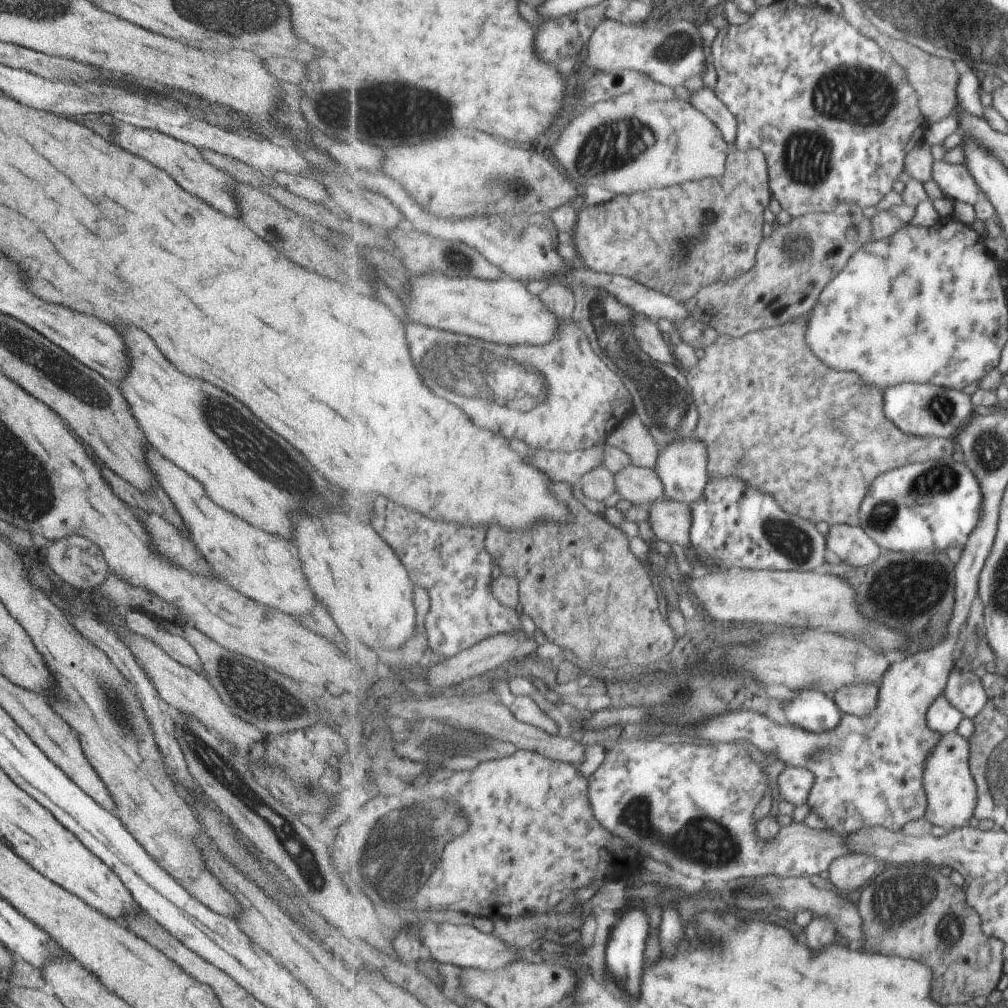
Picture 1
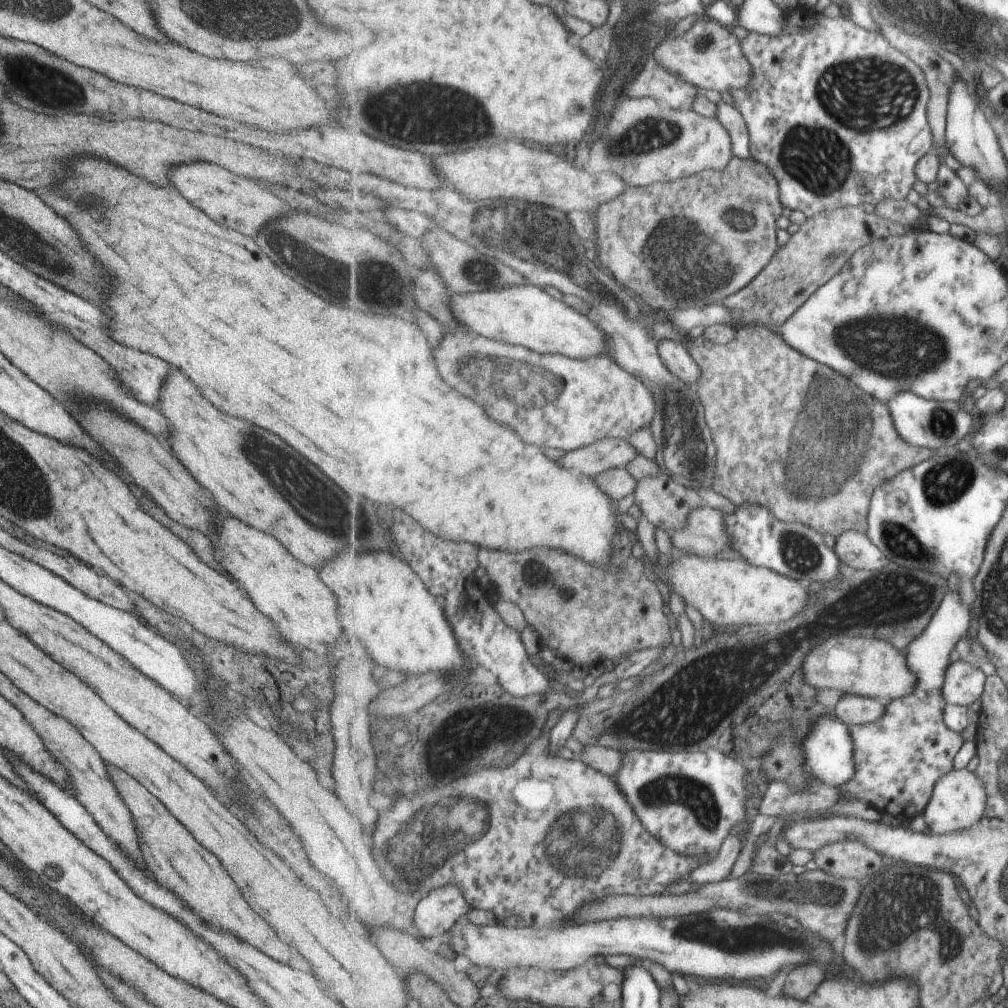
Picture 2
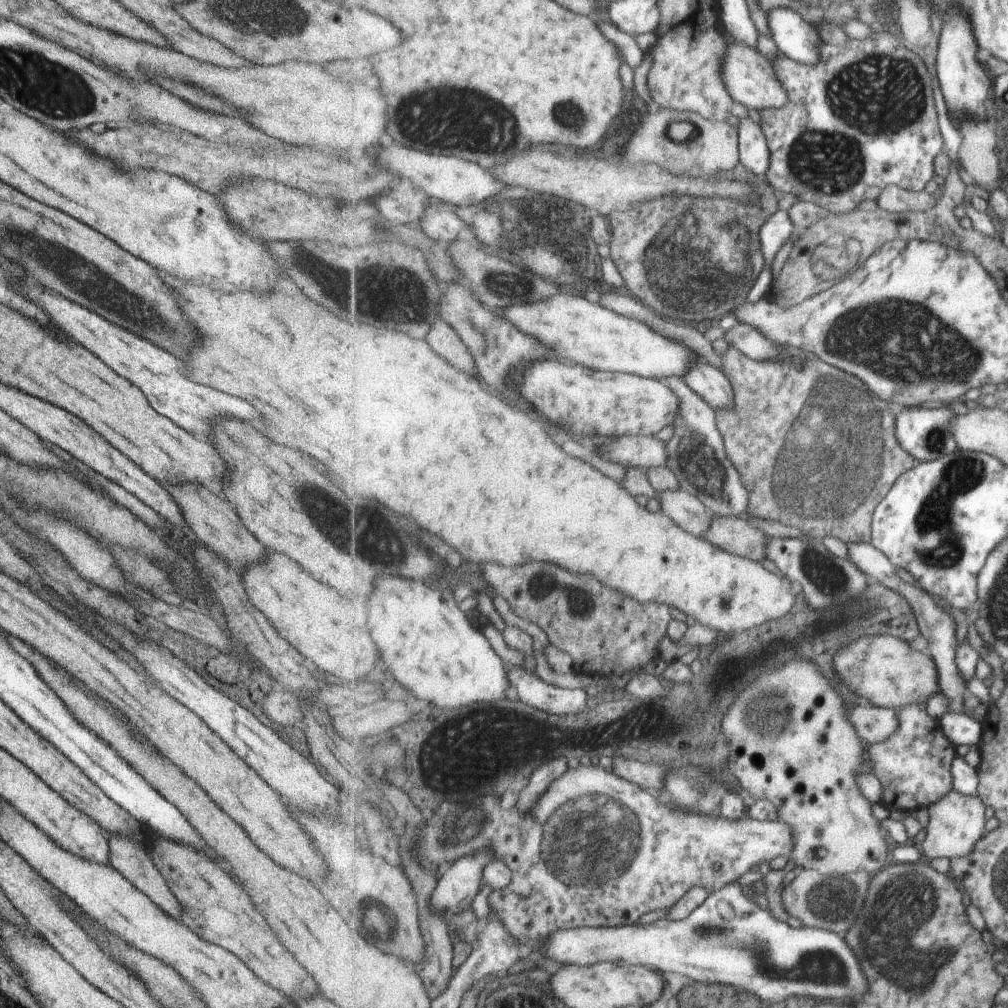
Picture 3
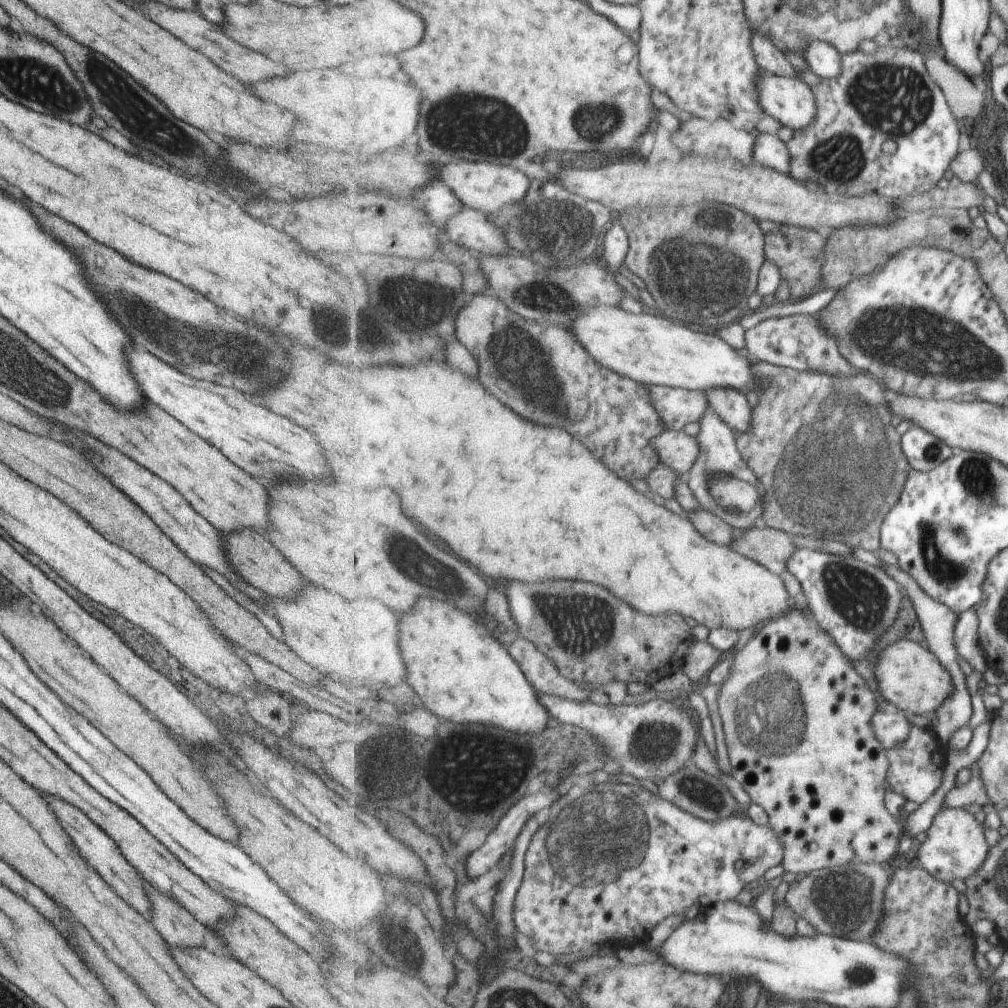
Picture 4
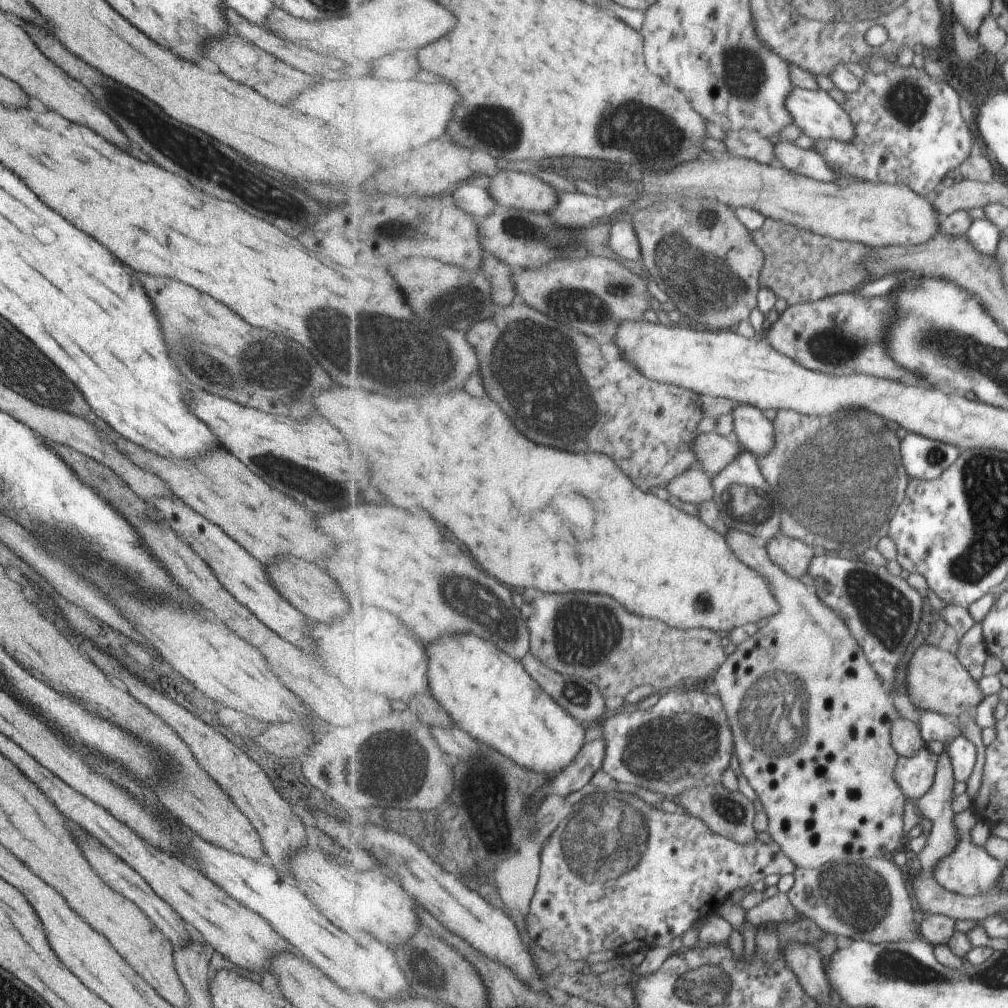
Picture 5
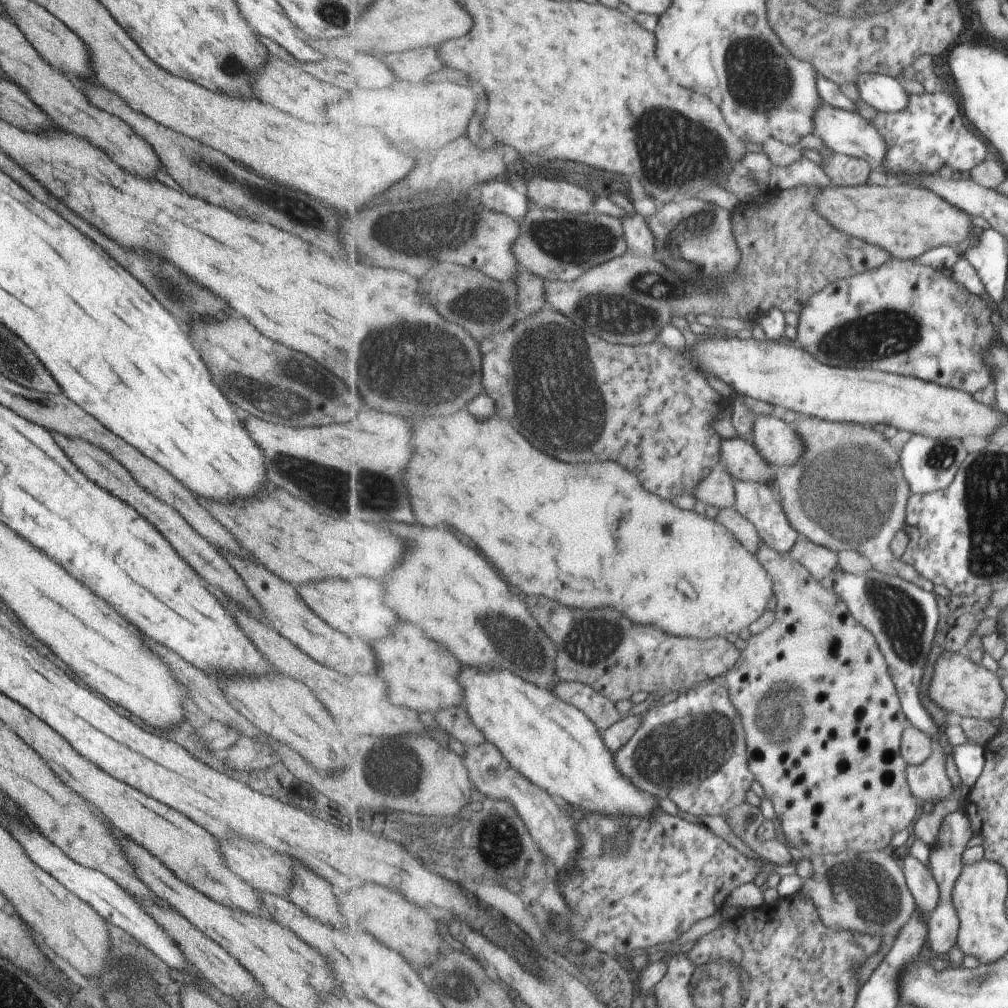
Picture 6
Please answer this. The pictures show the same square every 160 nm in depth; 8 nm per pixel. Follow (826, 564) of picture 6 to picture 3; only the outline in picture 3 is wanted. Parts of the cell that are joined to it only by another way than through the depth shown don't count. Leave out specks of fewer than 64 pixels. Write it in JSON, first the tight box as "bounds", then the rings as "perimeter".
{"bounds":[701,514,769,560],"perimeter":[[[737,514],[712,515],[710,527],[701,538],[734,555],[753,560],[766,558],[766,542],[769,537],[755,525],[749,524]]]}

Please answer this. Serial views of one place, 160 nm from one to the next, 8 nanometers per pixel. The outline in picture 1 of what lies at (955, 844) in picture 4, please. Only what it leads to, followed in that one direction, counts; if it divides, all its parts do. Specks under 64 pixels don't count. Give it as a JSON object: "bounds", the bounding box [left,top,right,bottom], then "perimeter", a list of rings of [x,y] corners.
{"bounds":[924,732,980,830],"perimeter":[[[947,732],[941,736],[936,747],[931,750],[924,764],[924,789],[927,795],[926,820],[931,825],[939,825],[946,830],[966,826],[973,818],[980,794],[976,777],[971,767],[972,747],[970,739],[959,732]]]}

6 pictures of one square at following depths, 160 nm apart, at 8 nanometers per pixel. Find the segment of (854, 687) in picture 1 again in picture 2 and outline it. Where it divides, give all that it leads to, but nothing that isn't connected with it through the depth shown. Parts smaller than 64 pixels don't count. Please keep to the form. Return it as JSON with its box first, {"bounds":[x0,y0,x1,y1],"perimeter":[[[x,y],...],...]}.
{"bounds":[833,694,886,725],"perimeter":[[[842,694],[833,709],[834,715],[846,725],[866,725],[884,717],[886,707],[879,699],[856,694]]]}

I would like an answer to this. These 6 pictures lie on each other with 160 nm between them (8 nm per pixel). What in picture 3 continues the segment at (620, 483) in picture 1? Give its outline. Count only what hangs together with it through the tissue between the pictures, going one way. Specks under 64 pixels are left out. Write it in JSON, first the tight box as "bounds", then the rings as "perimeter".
{"bounds":[657,490,713,537],"perimeter":[[[668,490],[657,493],[657,497],[660,498],[659,512],[667,515],[689,534],[701,537],[710,527],[713,515],[693,491]]]}

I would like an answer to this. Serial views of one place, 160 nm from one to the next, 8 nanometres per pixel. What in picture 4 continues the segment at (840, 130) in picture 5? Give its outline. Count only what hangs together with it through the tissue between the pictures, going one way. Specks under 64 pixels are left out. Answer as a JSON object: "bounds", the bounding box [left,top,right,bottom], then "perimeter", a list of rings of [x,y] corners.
{"bounds":[757,69,817,132],"perimeter":[[[761,69],[757,82],[759,102],[767,115],[778,120],[794,132],[805,126],[815,126],[817,122],[817,98],[814,88],[805,84],[801,78],[777,76]]]}

